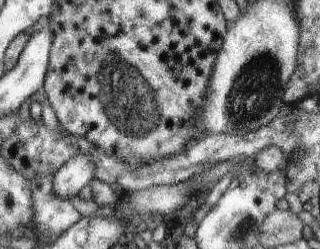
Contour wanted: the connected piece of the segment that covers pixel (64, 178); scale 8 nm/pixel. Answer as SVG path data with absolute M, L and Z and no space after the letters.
M74 154L52 175L58 198L72 198L90 180L94 179L94 160L90 154Z

